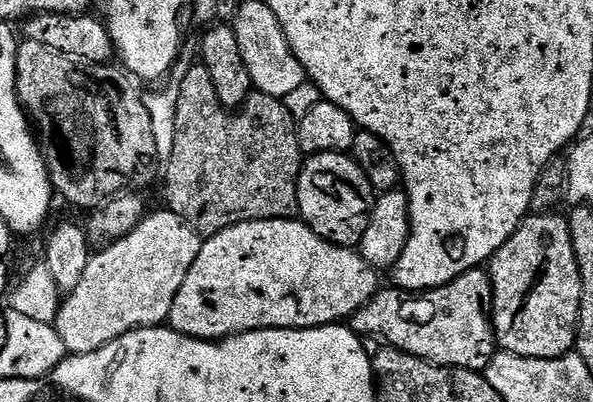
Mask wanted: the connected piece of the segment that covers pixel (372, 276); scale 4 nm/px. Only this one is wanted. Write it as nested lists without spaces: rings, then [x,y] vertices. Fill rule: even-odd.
[[[285,217],[284,219],[240,223],[219,233],[213,233],[203,240],[200,255],[196,255],[196,263],[192,263],[192,271],[188,271],[188,275],[184,278],[184,287],[180,287],[180,291],[172,303],[168,325],[169,328],[175,329],[177,333],[183,333],[201,341],[221,341],[224,337],[235,337],[237,333],[251,333],[261,329],[315,329],[321,325],[342,323],[353,317],[357,309],[364,307],[372,300],[380,288],[378,277],[380,277],[379,270],[373,269],[362,258],[361,252],[344,245],[333,245],[324,239],[320,239],[320,235],[316,235],[316,231],[309,229],[301,219]]]

